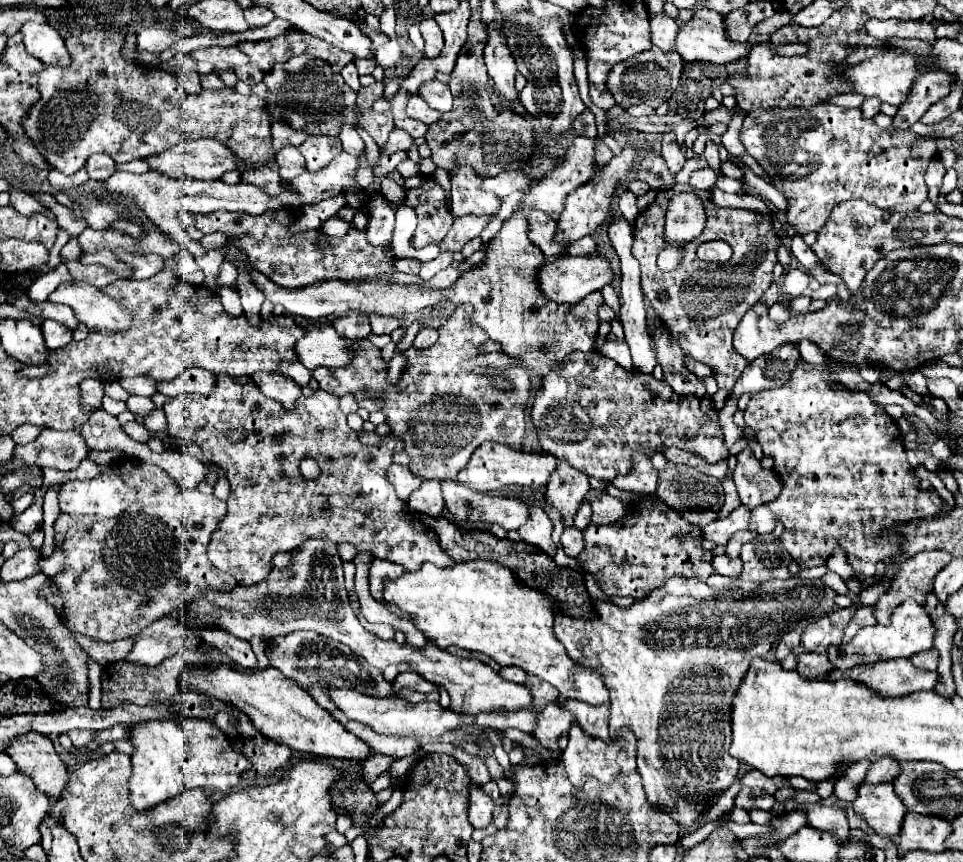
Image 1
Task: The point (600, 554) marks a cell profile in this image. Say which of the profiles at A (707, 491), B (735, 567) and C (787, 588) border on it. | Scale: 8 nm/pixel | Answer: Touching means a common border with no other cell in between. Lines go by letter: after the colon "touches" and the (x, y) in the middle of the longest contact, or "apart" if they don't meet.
A: touches (666, 503)
B: touches (712, 564)
C: touches (667, 580)

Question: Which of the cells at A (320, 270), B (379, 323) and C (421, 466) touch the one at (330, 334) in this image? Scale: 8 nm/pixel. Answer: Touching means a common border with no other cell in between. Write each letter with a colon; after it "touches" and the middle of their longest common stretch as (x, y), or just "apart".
A: apart
B: apart
C: touches (344, 365)

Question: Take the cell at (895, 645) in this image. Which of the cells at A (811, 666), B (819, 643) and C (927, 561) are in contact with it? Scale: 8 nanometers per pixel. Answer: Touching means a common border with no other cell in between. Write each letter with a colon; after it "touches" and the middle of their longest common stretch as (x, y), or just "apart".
A: touches (829, 660)
B: touches (833, 645)
C: touches (899, 606)

